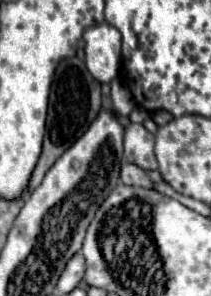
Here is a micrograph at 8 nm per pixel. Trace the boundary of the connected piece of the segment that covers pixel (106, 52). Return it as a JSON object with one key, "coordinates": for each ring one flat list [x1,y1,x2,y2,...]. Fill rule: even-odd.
{"coordinates":[[101,23,95,27,87,27,83,39,85,39,85,63,89,73,99,83,111,83,119,73,121,33,113,25]]}

